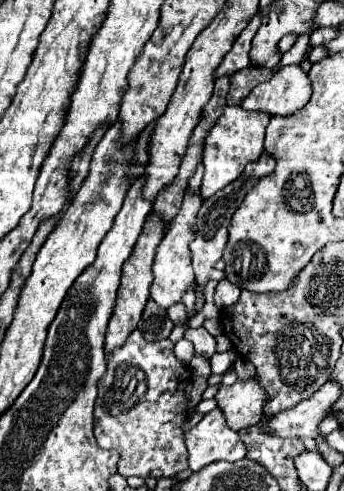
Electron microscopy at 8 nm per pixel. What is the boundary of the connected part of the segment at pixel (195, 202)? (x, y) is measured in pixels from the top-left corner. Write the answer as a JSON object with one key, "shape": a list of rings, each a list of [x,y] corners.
{"shape":[[[191,188],[185,190],[185,198],[183,198],[183,206],[179,210],[179,214],[169,222],[167,232],[161,240],[161,244],[157,246],[157,256],[153,262],[153,284],[151,284],[151,298],[161,306],[161,308],[169,308],[177,302],[181,302],[183,292],[193,286],[195,276],[193,276],[193,266],[191,266],[191,252],[189,252],[189,244],[195,240],[195,216],[199,212],[203,204],[203,198],[197,192],[193,192]]]}

